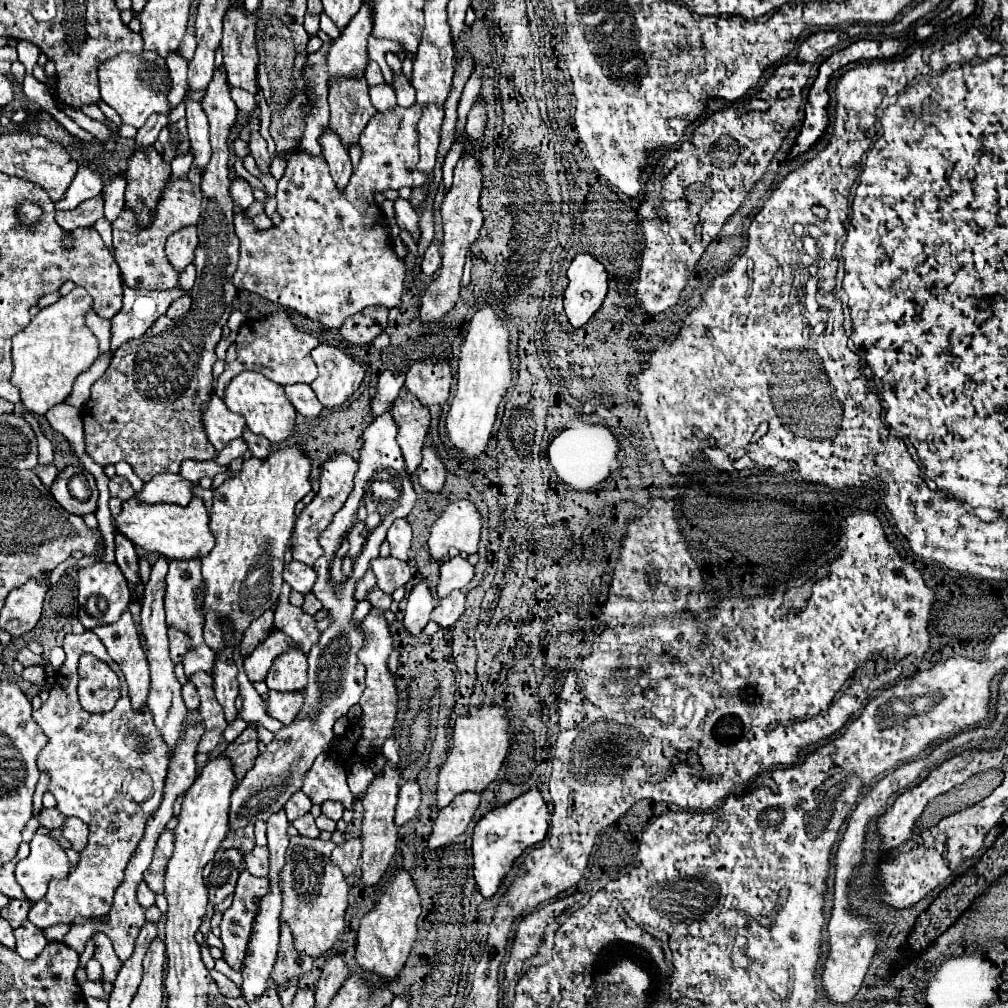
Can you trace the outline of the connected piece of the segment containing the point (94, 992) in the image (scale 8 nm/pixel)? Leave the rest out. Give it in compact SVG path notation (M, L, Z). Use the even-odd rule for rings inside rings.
M86 981L82 985L82 993L96 997L96 999L104 999L104 983L102 981Z

